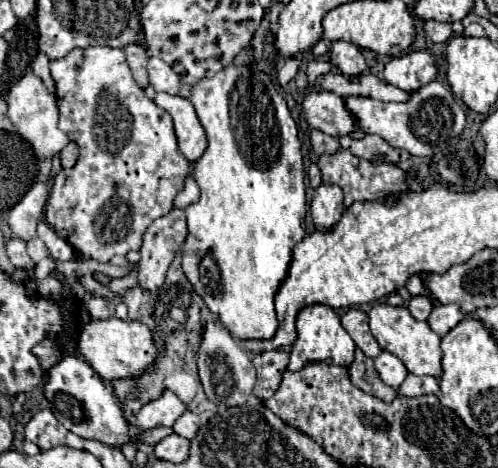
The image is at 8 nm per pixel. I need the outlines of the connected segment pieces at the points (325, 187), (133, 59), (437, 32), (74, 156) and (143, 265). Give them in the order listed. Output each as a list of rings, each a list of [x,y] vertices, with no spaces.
[[[320,184],[314,190],[312,202],[310,202],[310,212],[312,212],[314,224],[318,230],[328,230],[340,220],[340,216],[344,212],[342,200],[344,200],[342,188],[336,184]]]
[[[128,44],[124,48],[124,54],[126,54],[126,60],[128,60],[128,66],[134,74],[134,80],[140,88],[146,88],[148,86],[148,74],[146,74],[146,62],[148,62],[148,56],[146,56],[146,50],[138,44]]]
[[[430,20],[430,22],[424,24],[424,34],[432,42],[448,42],[450,36],[452,36],[452,26],[444,24],[444,22]]]
[[[70,142],[70,144],[64,148],[64,152],[60,152],[62,166],[64,166],[64,168],[72,168],[72,166],[76,164],[76,160],[78,160],[78,154],[80,154],[78,144],[76,144],[76,142]]]
[[[172,208],[168,214],[156,218],[142,236],[138,284],[146,290],[156,290],[164,284],[166,272],[188,236],[184,210]]]

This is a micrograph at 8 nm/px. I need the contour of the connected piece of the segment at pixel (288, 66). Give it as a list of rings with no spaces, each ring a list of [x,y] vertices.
[[[292,56],[292,58],[286,58],[284,62],[282,62],[282,68],[280,68],[280,72],[278,72],[278,82],[282,84],[282,86],[286,86],[294,76],[296,76],[296,72],[298,72],[298,66],[300,66],[300,60],[296,58],[296,56]]]

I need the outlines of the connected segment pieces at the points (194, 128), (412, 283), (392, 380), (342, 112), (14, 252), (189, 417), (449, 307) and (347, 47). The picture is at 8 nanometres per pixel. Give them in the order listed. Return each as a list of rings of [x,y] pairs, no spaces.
[[[156,94],[154,98],[156,106],[166,110],[174,118],[174,130],[178,136],[178,148],[180,152],[190,160],[196,162],[204,148],[206,148],[206,132],[194,112],[194,106],[190,100],[172,96],[172,94]]]
[[[412,276],[412,280],[408,280],[406,288],[408,288],[408,292],[412,296],[428,296],[428,288],[424,286],[424,282],[422,282],[420,276]]]
[[[382,352],[378,358],[374,358],[374,366],[376,366],[382,382],[392,386],[392,388],[396,388],[396,390],[400,388],[400,384],[404,382],[404,378],[408,374],[408,370],[402,364],[402,360],[396,358],[390,352]]]
[[[310,92],[304,100],[304,114],[316,130],[332,138],[350,136],[358,130],[356,118],[346,108],[344,98],[334,92]]]
[[[10,238],[6,242],[6,254],[10,258],[10,262],[16,266],[16,268],[22,268],[22,270],[30,270],[34,268],[34,262],[32,258],[28,256],[26,252],[26,242],[20,240],[20,238]]]
[[[184,412],[184,416],[174,424],[174,432],[190,440],[196,436],[198,428],[200,428],[200,418],[194,412]]]
[[[434,304],[432,316],[428,318],[430,328],[438,334],[444,336],[448,334],[466,314],[460,310],[458,304]]]
[[[342,40],[332,44],[330,62],[346,78],[358,78],[360,74],[364,74],[368,70],[368,64],[366,64],[362,52],[354,44],[348,44]]]

